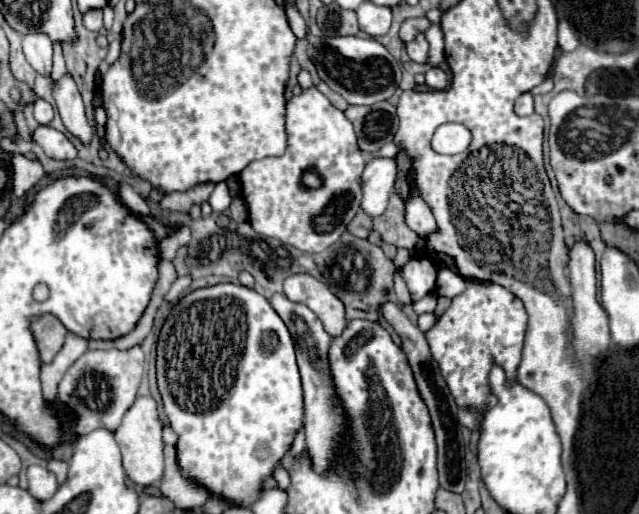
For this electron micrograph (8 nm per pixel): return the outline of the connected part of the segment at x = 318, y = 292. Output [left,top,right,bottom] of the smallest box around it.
[284,275,346,337]

